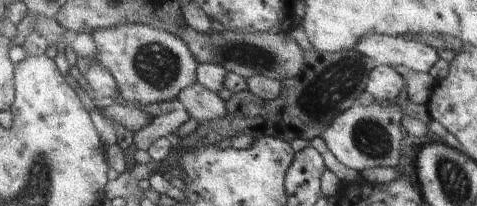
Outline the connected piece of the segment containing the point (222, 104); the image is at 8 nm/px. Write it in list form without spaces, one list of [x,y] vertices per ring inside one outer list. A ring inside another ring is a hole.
[[[197,82],[187,87],[177,98],[198,123],[225,116],[228,111],[226,100],[217,96],[216,92]]]

